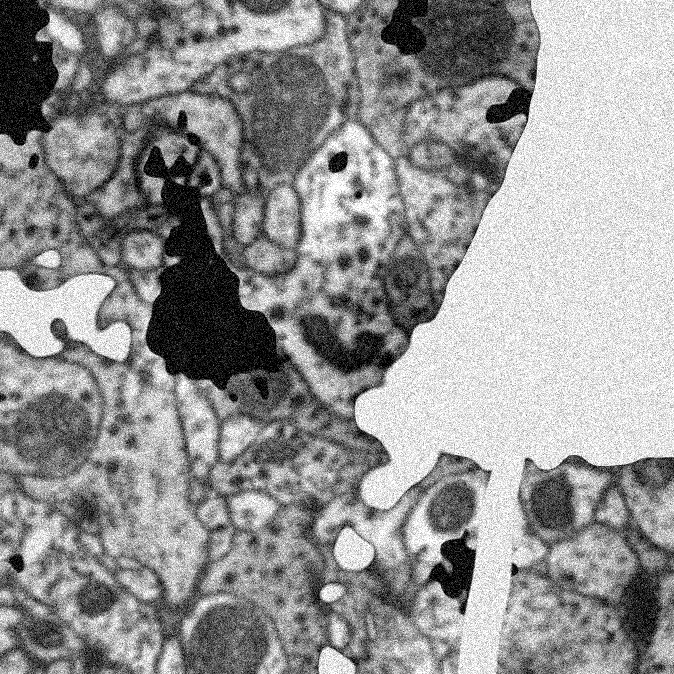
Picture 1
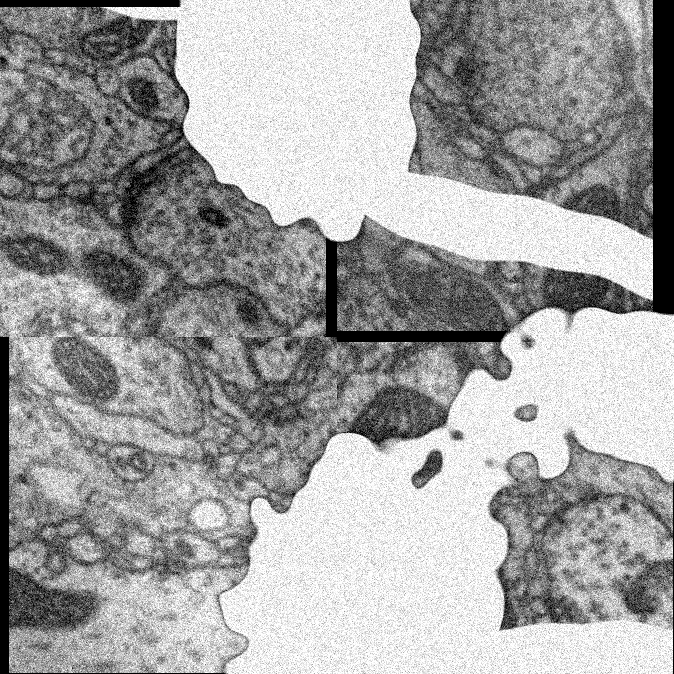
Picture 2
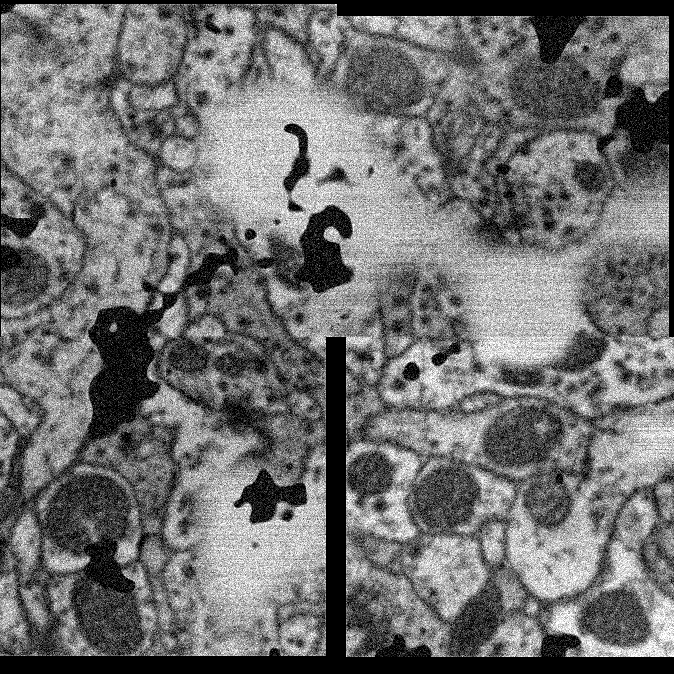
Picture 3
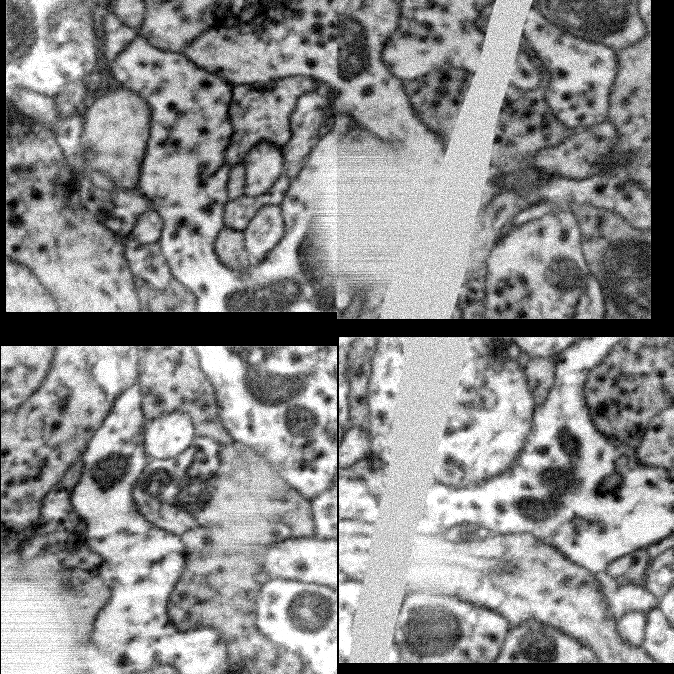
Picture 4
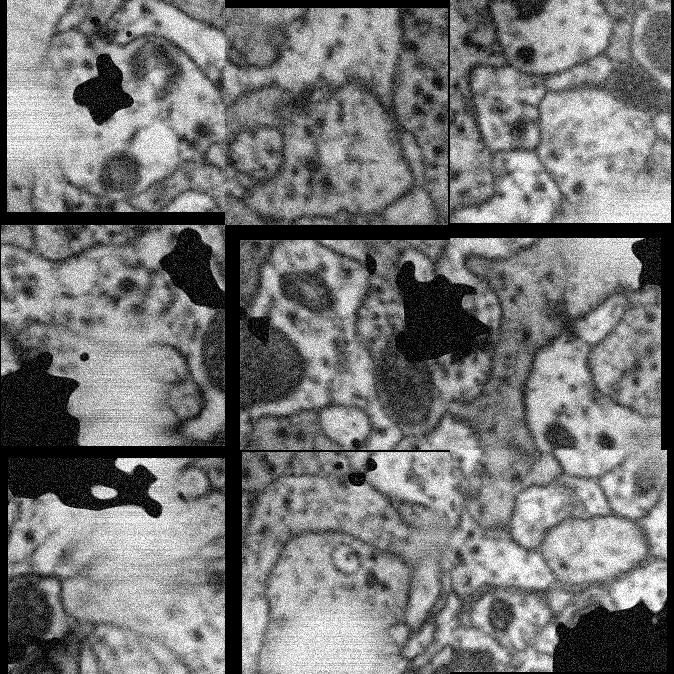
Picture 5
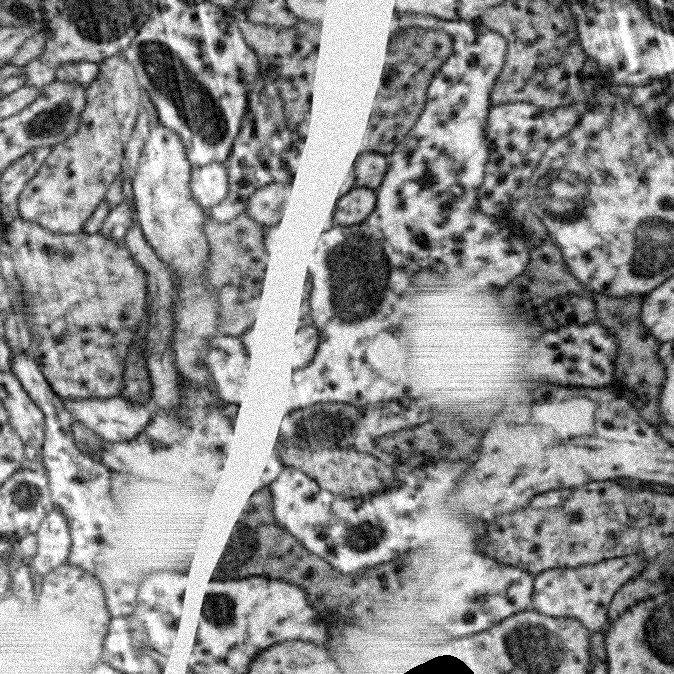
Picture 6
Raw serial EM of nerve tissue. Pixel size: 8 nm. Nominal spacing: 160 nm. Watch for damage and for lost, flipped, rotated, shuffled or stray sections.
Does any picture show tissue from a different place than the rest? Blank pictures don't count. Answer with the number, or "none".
2

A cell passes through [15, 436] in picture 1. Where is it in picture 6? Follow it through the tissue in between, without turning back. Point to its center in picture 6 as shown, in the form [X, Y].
[81, 295]

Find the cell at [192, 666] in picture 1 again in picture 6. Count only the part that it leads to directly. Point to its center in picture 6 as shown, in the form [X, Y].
[106, 541]

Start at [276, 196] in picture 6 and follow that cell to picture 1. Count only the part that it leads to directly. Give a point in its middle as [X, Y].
[262, 256]

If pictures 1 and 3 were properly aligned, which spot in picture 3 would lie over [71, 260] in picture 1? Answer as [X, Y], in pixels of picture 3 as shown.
[103, 127]

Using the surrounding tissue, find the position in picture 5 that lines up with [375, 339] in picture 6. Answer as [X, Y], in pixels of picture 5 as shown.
[310, 333]

